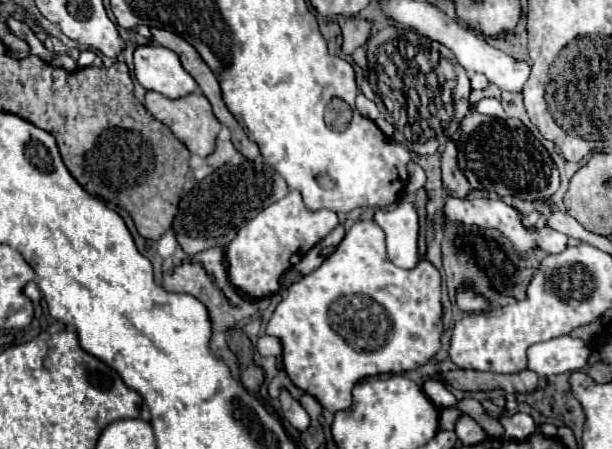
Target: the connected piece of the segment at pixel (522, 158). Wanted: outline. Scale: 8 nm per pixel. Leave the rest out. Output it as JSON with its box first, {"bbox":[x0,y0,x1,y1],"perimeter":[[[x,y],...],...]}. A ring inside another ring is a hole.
{"bbox":[458,110,560,202],"perimeter":[[[470,110],[462,120],[462,134],[458,138],[458,164],[466,174],[472,190],[488,190],[498,196],[516,194],[520,198],[542,202],[558,190],[560,178],[556,164],[534,134],[520,122],[512,120],[508,126],[502,120]]]}

